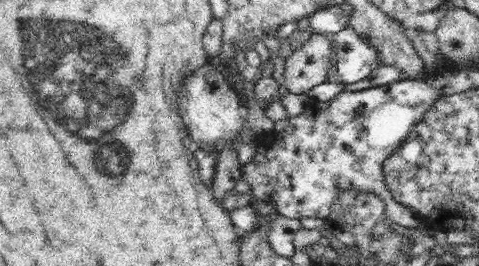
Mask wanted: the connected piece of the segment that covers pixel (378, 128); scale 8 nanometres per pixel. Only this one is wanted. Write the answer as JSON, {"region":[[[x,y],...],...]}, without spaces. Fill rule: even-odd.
{"region":[[[395,81],[383,86],[360,90],[359,92],[342,92],[327,102],[310,100],[301,114],[290,117],[281,132],[274,132],[263,140],[267,151],[265,170],[261,174],[261,164],[251,161],[243,166],[243,174],[253,187],[253,205],[267,207],[287,217],[299,219],[301,216],[325,220],[329,215],[333,198],[340,189],[357,187],[377,191],[386,203],[386,215],[395,224],[411,229],[419,228],[423,221],[415,209],[395,200],[386,188],[381,166],[390,152],[401,144],[409,134],[410,128],[421,120],[422,114],[437,98],[437,89],[425,81]]]}

